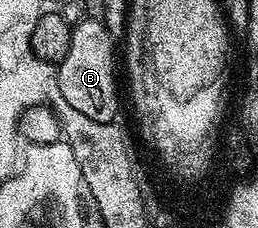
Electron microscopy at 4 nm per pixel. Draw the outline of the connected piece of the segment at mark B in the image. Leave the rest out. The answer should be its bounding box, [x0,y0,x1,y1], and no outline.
[56,18,120,124]

